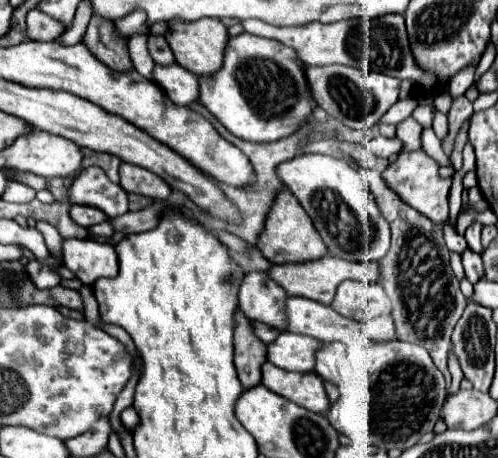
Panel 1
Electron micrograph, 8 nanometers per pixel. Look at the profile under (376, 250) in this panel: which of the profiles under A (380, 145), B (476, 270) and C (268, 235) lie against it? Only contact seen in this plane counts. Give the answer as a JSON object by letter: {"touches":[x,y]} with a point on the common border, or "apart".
{"A":"apart","B":"apart","C":{"touches":[308,217]}}

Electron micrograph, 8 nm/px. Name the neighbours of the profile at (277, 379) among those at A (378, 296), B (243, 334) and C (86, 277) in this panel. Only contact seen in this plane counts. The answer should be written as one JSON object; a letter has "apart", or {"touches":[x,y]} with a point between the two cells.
{"A":"apart","B":{"touches":[260,371]},"C":"apart"}

